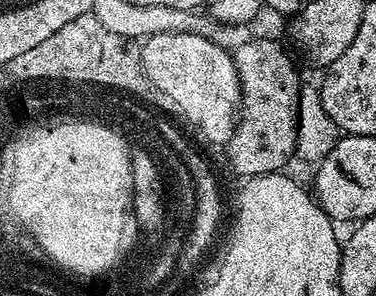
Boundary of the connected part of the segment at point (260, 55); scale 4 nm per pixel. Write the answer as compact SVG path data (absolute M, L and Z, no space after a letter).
M255 37L232 52L234 66L238 72L241 109L234 126L234 134L226 142L224 152L231 167L242 179L285 170L286 160L295 156L298 147L298 100L304 81L303 78L298 78L298 69L282 44L281 40L269 41L268 38Z

